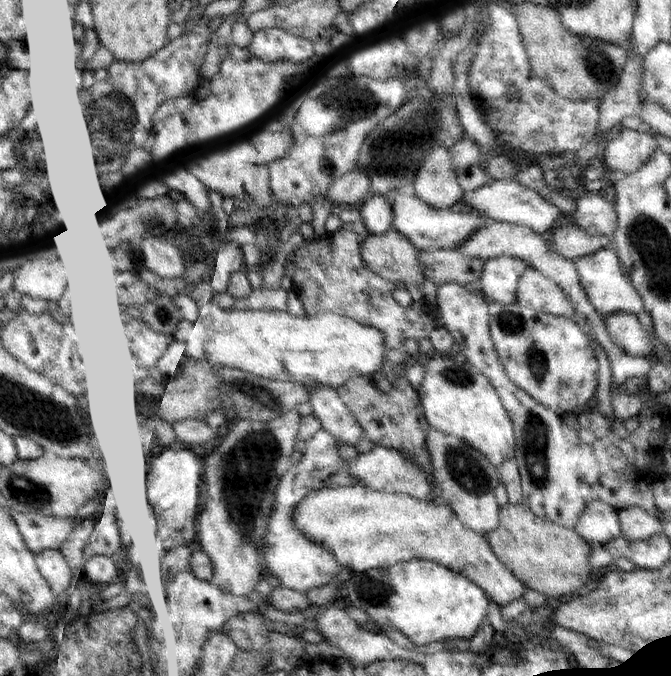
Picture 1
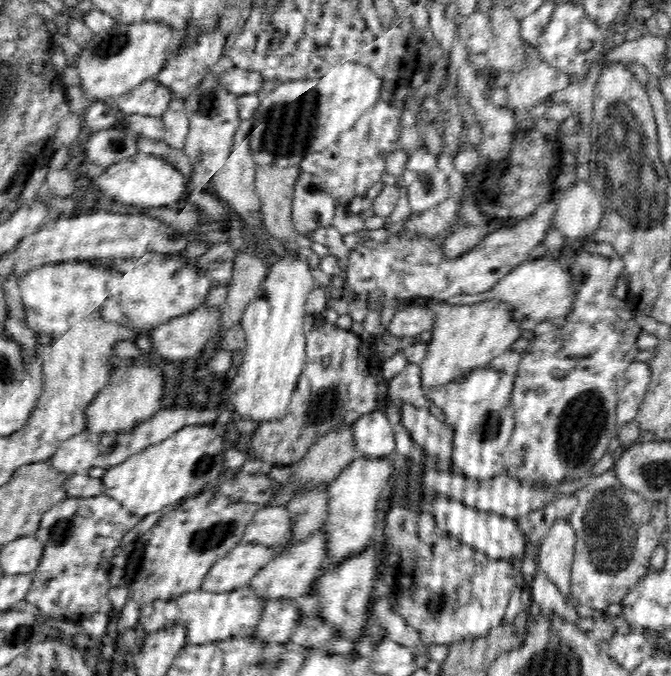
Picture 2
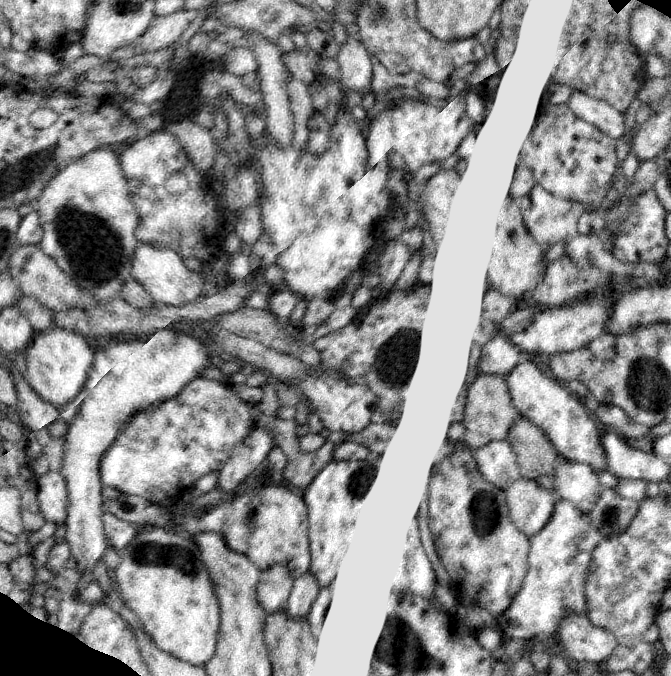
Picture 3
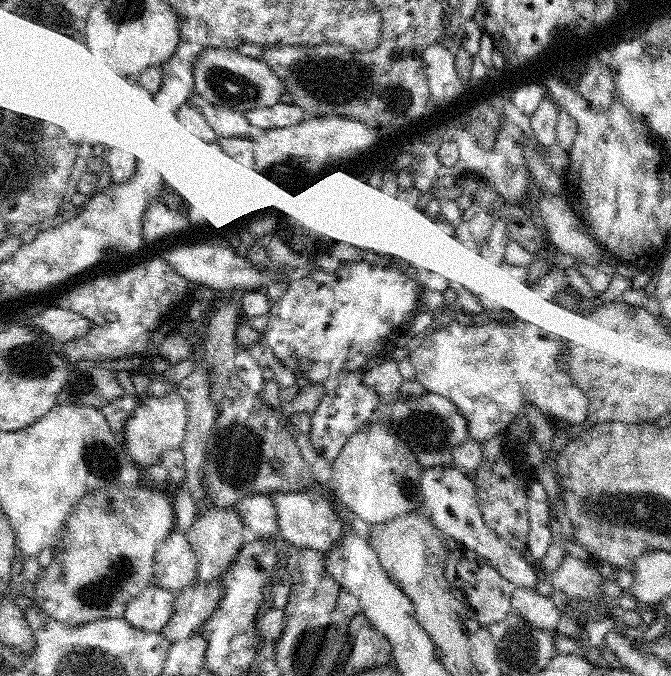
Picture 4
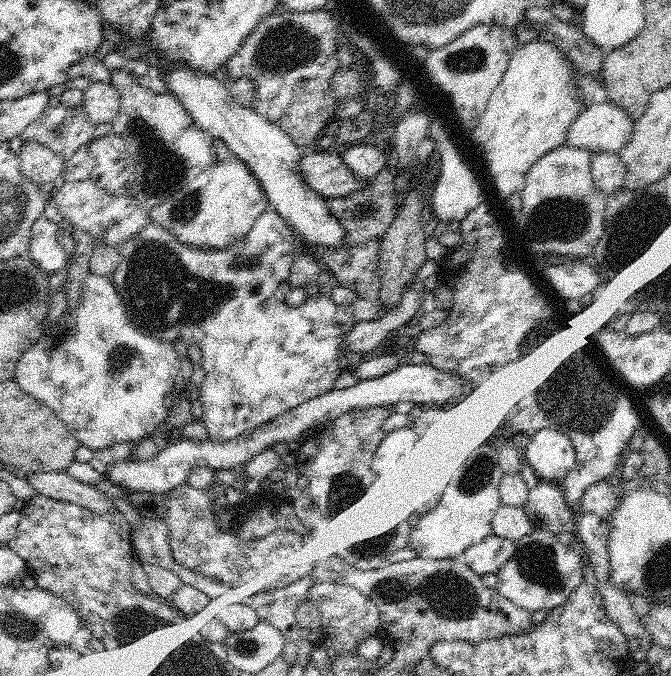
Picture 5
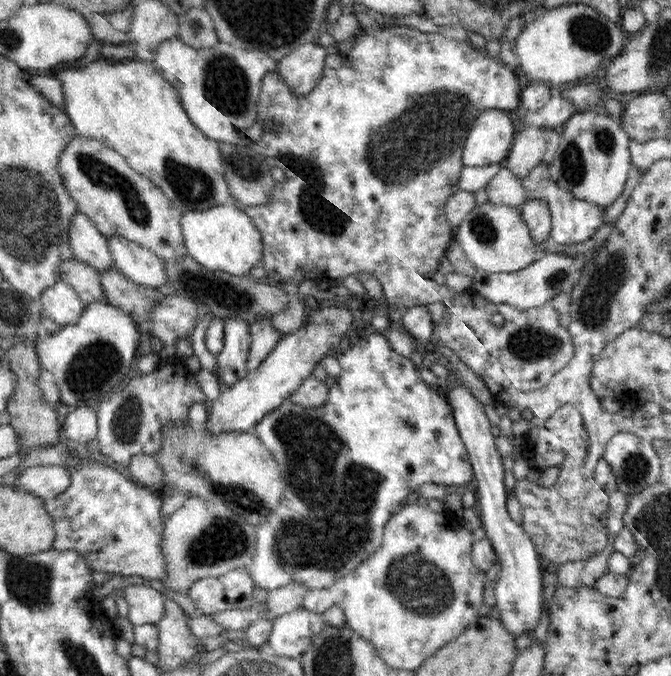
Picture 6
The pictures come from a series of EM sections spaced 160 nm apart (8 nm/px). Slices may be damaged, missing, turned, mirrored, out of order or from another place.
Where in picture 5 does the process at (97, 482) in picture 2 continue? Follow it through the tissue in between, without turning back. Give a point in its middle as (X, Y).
(604, 128)

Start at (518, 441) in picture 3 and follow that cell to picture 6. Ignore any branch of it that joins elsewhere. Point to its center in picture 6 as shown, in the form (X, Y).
(86, 282)

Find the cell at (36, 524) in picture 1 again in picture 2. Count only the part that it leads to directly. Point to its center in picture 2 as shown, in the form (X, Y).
(177, 125)

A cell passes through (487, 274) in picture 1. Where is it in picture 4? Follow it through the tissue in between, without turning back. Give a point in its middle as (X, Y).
(177, 562)

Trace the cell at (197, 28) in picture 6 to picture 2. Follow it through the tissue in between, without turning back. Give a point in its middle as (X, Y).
(89, 450)

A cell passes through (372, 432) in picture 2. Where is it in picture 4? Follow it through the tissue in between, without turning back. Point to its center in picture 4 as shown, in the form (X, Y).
(260, 516)

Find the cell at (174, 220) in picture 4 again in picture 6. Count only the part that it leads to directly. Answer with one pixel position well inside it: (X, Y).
(489, 140)

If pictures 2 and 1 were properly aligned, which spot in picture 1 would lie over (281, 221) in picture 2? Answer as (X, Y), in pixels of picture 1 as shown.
(224, 368)

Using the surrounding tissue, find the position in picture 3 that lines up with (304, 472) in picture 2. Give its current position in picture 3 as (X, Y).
(475, 405)

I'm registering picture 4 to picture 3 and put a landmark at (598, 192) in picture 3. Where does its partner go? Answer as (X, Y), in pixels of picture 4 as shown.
(478, 543)

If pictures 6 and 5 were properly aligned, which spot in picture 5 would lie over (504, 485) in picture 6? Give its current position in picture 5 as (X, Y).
(216, 471)

